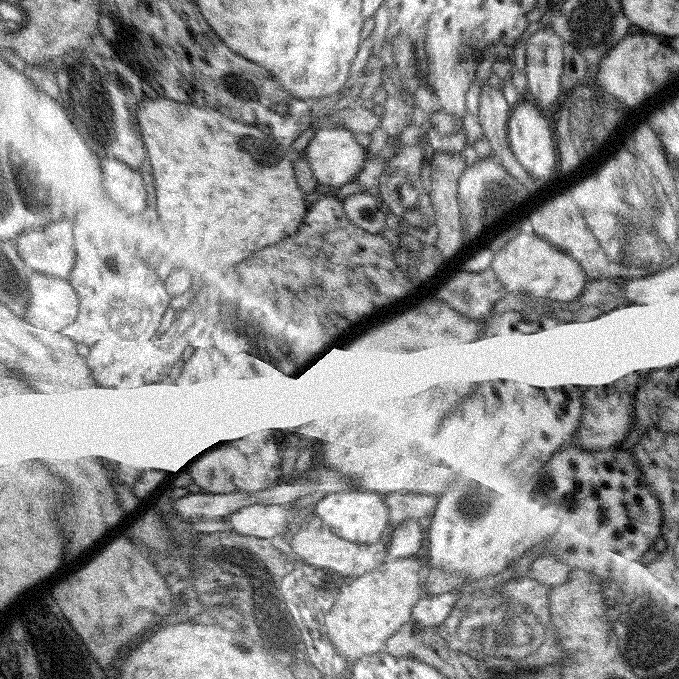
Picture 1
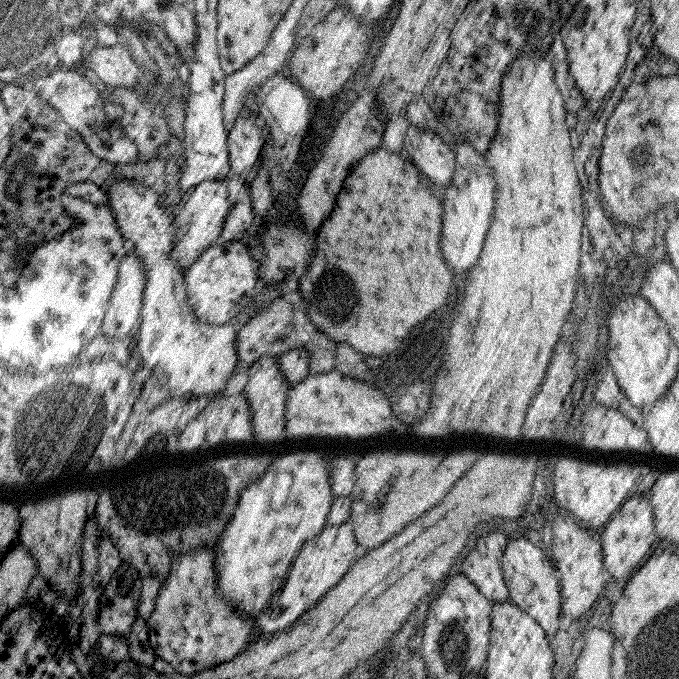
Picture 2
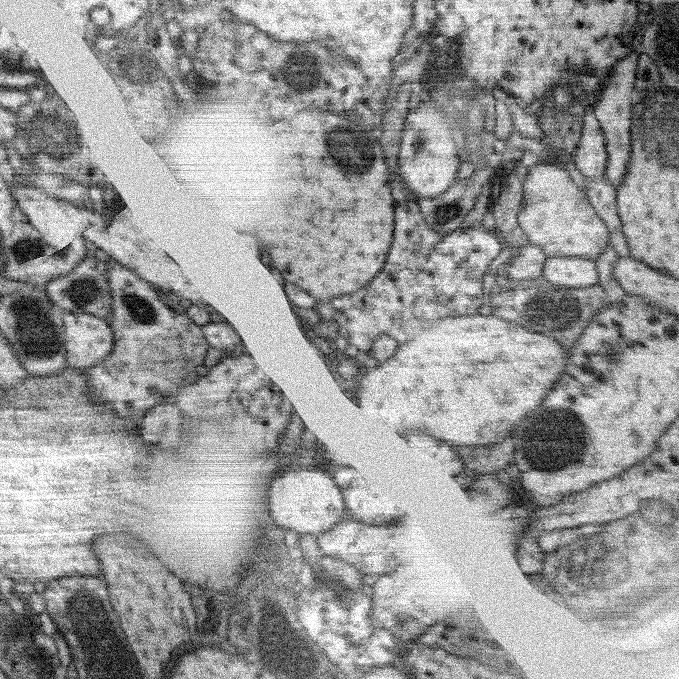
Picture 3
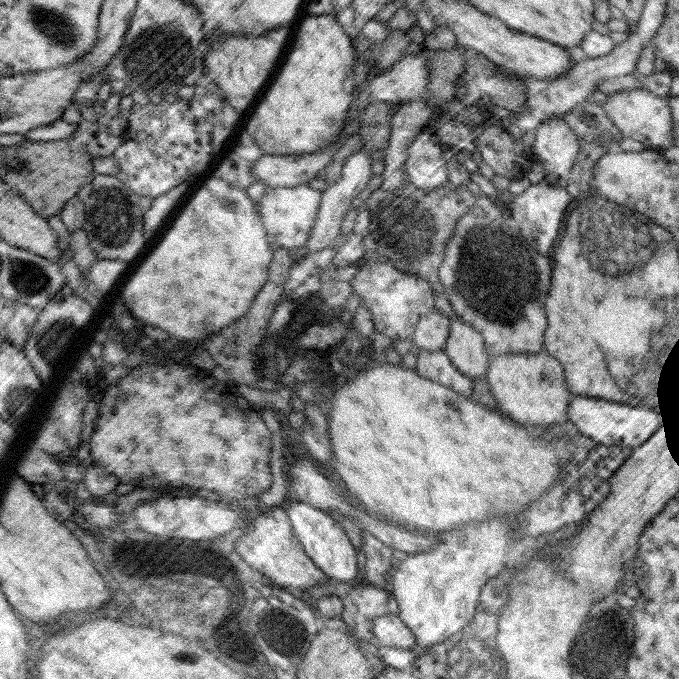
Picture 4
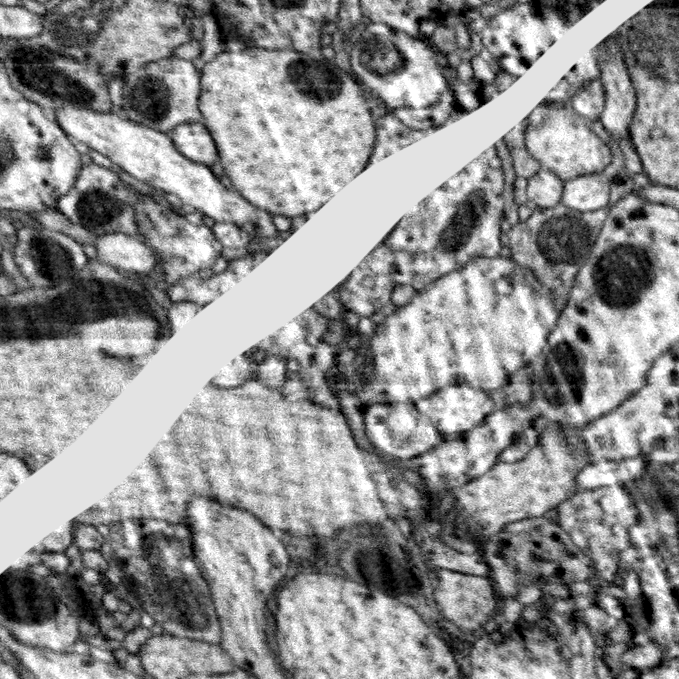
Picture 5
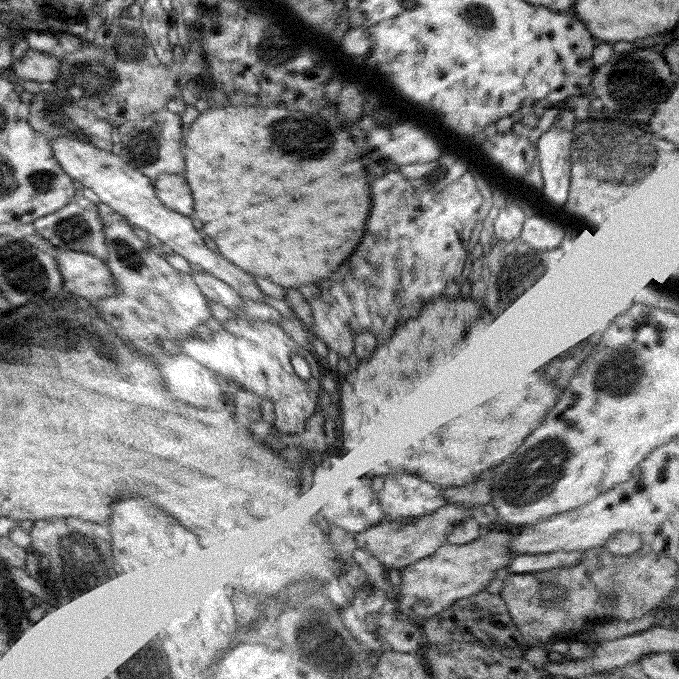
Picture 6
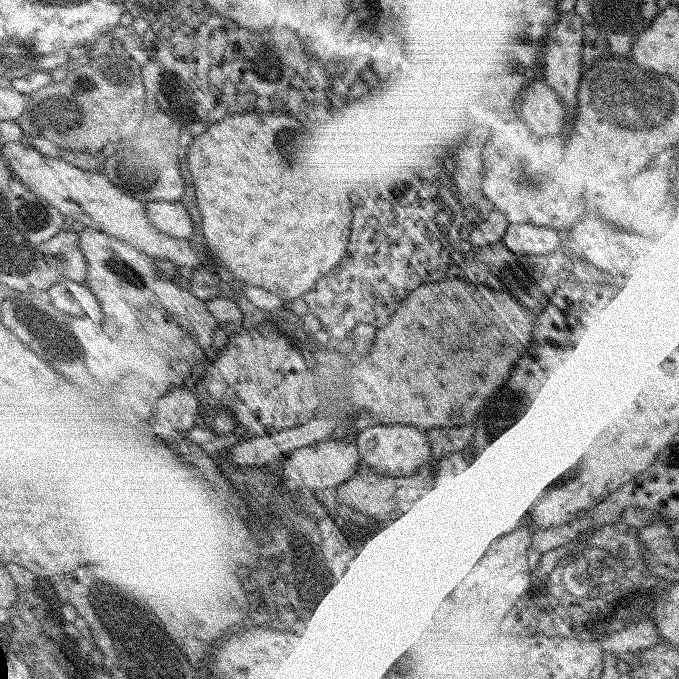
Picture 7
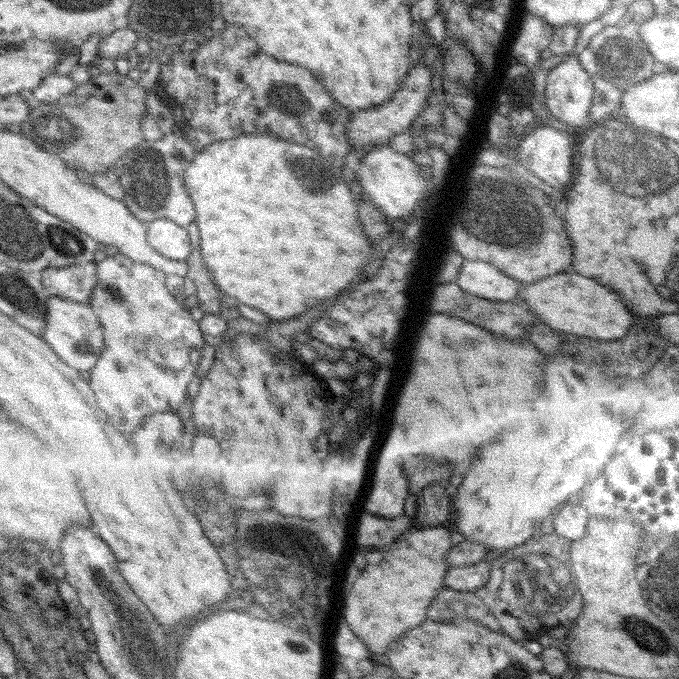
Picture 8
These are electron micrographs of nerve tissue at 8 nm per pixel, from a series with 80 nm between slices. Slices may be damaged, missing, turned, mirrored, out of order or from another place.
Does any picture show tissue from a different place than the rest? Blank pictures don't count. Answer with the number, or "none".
2

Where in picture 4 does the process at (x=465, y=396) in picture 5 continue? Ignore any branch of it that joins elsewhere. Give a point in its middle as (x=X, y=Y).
(x=323, y=540)

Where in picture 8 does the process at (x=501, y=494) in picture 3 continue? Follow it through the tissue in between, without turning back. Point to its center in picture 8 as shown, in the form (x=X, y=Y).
(x=433, y=505)

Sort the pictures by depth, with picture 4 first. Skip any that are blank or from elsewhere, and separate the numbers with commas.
4, 8, 1, 7, 3, 6, 5

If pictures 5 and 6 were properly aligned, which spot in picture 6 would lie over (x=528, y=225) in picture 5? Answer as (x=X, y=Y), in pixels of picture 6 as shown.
(x=491, y=261)

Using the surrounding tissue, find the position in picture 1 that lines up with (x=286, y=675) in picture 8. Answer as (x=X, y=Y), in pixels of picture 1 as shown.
(x=222, y=675)

